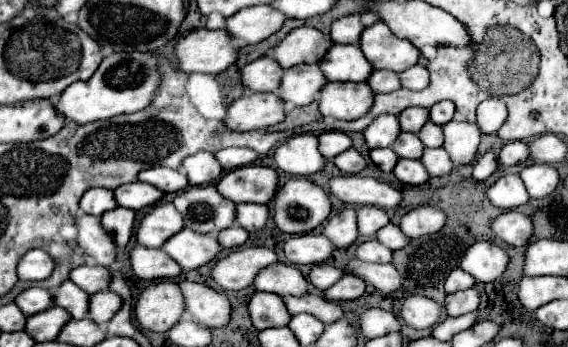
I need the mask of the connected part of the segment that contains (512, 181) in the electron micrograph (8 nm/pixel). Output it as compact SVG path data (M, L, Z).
M504 175L486 191L490 203L500 209L516 209L524 205L530 197L518 175Z

